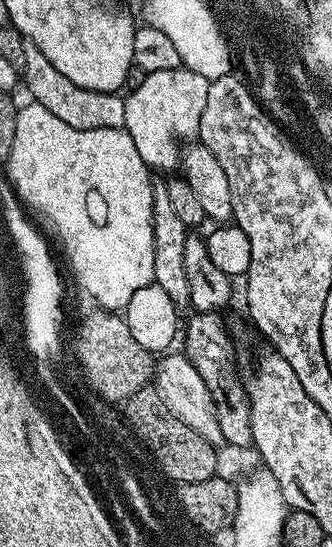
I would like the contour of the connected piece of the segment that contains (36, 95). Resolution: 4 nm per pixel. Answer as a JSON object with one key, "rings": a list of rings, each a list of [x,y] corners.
{"rings":[[[26,41],[24,44],[24,60],[26,61],[24,86],[26,82],[27,88],[30,89],[29,97],[39,102],[44,108],[48,108],[52,116],[57,116],[58,119],[64,120],[64,124],[72,124],[72,128],[81,130],[123,129],[126,100],[121,93],[92,92],[88,88],[80,88],[80,84],[72,84],[68,76],[63,76],[61,72],[56,72],[56,68],[52,68],[48,56],[44,56],[44,52],[40,52],[40,48],[36,48],[36,44],[31,42]]]}

